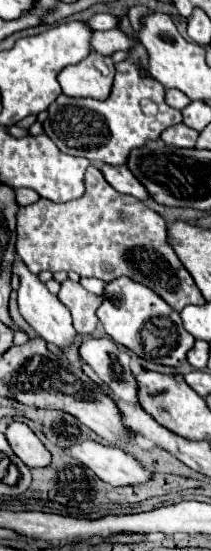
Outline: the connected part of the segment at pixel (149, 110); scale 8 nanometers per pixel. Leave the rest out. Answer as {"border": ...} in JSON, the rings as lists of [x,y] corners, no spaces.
{"border":[[[137,43],[129,57],[117,63],[115,83],[109,99],[71,99],[59,95],[49,107],[49,117],[43,121],[45,133],[55,141],[55,145],[67,153],[85,157],[89,161],[105,161],[109,165],[125,165],[127,155],[143,147],[149,141],[157,141],[159,135],[173,125],[181,123],[181,111],[169,107],[163,99],[165,87],[151,75],[141,75],[141,67],[147,67],[147,49]]]}

